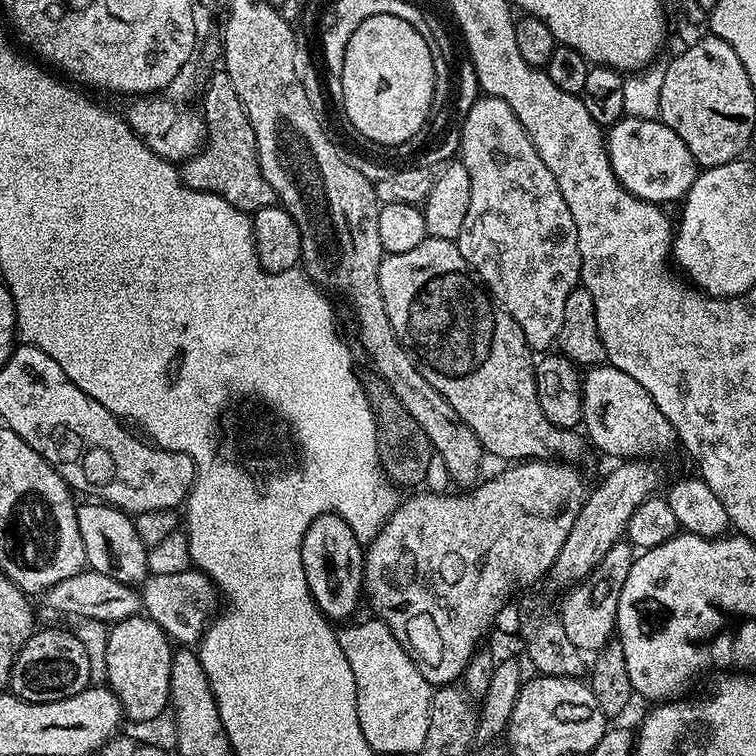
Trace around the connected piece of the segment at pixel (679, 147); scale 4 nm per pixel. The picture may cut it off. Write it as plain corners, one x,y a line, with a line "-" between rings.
623,115
606,132
610,166
618,182
630,194
652,204
668,206
671,200
683,201
697,178
698,165
686,150
686,142
658,118
634,118

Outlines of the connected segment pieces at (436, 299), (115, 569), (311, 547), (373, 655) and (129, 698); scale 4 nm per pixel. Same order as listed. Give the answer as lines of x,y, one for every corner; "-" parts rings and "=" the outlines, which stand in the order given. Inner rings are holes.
428,236
418,242
414,250
387,253
380,262
378,286
398,342
415,360
422,378
426,378
426,382
430,382
430,386
454,406
458,418
474,430
489,457
504,460
500,462
519,462
529,458
580,462
584,456
584,444
586,448
585,437
576,428
554,426
554,422
549,422
546,414
542,414
532,349
528,347
518,322
514,322
514,318
510,318
510,314
492,299
453,241
=
83,502
76,505
78,534
82,534
82,550
86,550
85,565
98,574
106,574
123,584
143,585
150,575
149,545
136,529
136,521
127,512
103,502
=
327,512
310,522
302,538
302,566
306,570
306,586
312,600
329,621
347,621
348,615
362,600
364,586
364,548
362,541
338,514
=
378,618
371,619
356,626
343,625
337,631
339,645
347,662
350,663
350,670
354,673
358,722
363,737
366,738
373,753
415,755
419,753
422,743
426,740
426,732
429,730
429,706
434,690
422,674
418,673
416,663
395,634
=
147,615
117,620
109,627
106,642
107,687
118,698
123,715
132,720
156,720
170,704
170,662
173,641

